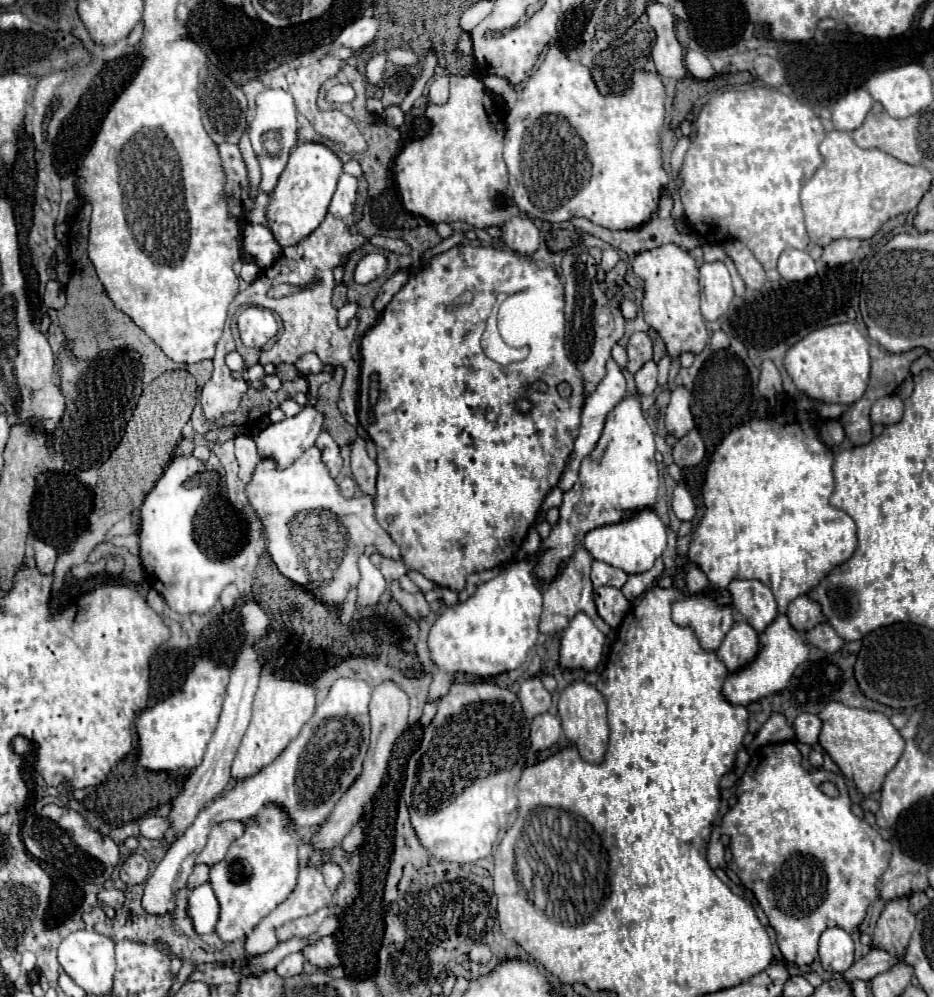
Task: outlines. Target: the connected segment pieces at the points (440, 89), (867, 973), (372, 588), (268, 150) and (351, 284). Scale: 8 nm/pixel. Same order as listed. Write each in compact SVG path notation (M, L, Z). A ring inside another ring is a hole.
M440 75L434 79L430 87L430 103L444 103L448 101L448 75Z
M872 949L866 957L862 957L860 961L856 961L852 965L852 969L848 969L844 973L844 977L846 977L846 981L854 981L854 979L870 981L878 973L886 971L890 965L892 965L892 955L890 953L886 953L882 949Z
M362 555L358 561L362 579L358 583L358 599L356 599L356 607L358 609L370 609L378 603L380 595L386 591L386 579L382 577L380 569L376 565L372 565L372 561Z
M266 89L256 97L256 115L250 123L250 141L254 147L254 153L258 157L262 179L260 179L260 191L270 195L276 189L276 183L286 169L290 149L298 141L298 127L296 127L296 107L290 93L282 89Z
M352 255L350 261L346 261L344 265L344 283L348 287L348 303L358 303L360 307L370 307L376 293L380 291L380 285L386 281L386 275L366 283L366 285L360 285L354 281L354 269L356 269L356 263L362 259L364 255Z

